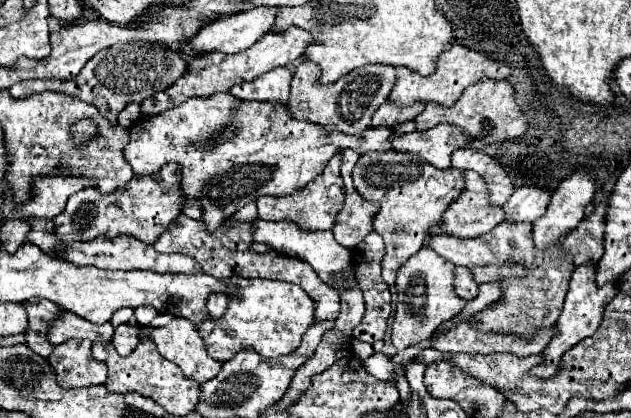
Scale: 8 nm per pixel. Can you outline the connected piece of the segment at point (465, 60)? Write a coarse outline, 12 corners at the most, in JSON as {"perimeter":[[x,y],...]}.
{"perimeter":[[463,44],[431,76],[397,70],[389,100],[453,106],[485,78],[511,76],[507,62]]}

